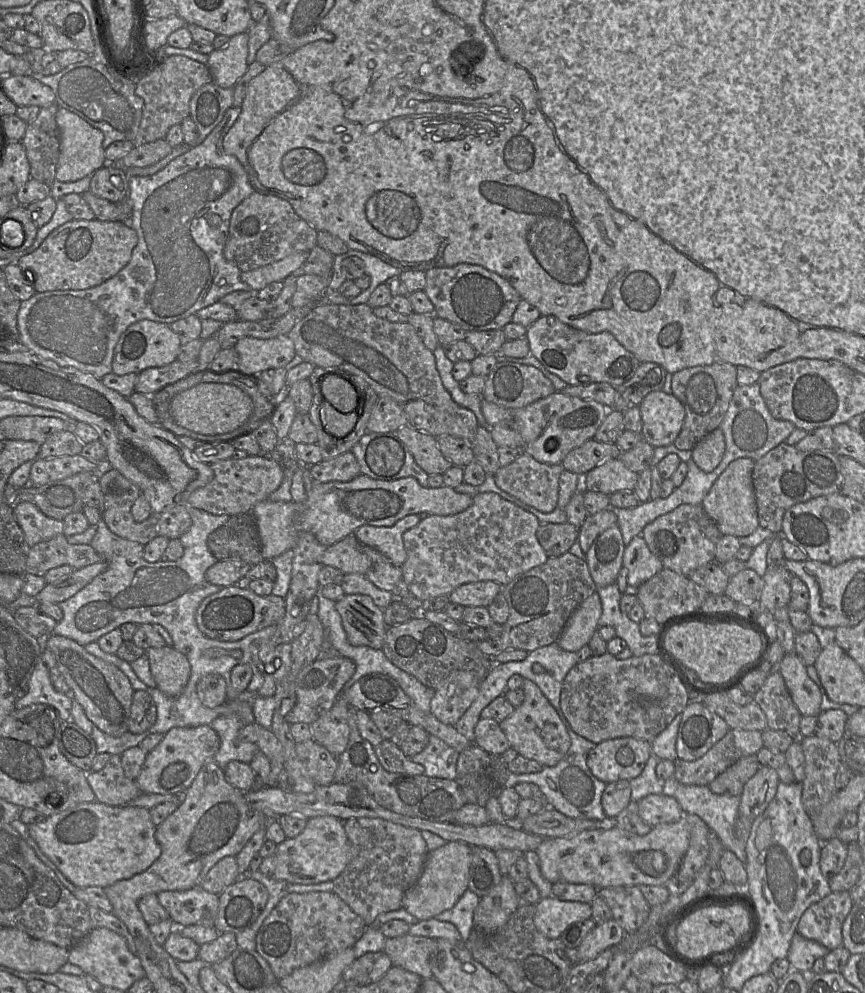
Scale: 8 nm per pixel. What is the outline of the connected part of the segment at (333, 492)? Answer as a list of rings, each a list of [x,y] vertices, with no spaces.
[[[360,474],[348,482],[314,482],[303,502],[272,501],[269,498],[257,503],[251,510],[254,516],[265,561],[272,561],[295,547],[301,533],[310,532],[324,546],[330,546],[364,525],[392,526],[412,514],[455,515],[473,503],[473,495],[458,493],[454,488],[422,486],[415,478],[378,480]]]

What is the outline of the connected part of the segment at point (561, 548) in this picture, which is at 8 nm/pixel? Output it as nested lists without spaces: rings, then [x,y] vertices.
[[[542,523],[537,529],[537,539],[548,557],[558,557],[569,552],[578,540],[579,527],[566,523]]]

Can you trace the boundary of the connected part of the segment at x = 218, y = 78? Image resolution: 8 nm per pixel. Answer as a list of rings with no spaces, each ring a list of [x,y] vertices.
[[[248,32],[230,37],[225,48],[215,49],[206,63],[212,81],[222,88],[233,88],[248,69]]]

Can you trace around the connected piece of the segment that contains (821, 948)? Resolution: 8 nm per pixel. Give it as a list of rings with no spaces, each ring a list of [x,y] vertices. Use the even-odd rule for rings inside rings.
[[[796,932],[792,938],[787,959],[790,961],[793,970],[802,973],[812,973],[814,962],[818,958],[824,958],[830,949],[824,945],[803,937]]]

